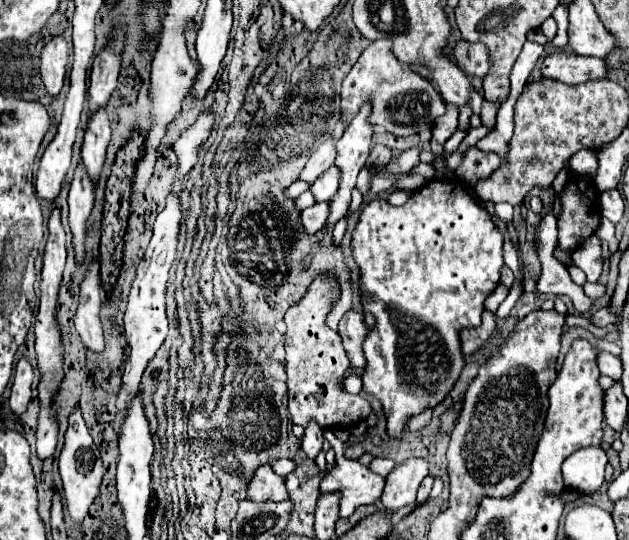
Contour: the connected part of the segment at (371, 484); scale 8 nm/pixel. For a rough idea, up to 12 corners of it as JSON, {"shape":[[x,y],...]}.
{"shape":[[331,429],[323,436],[337,465],[321,493],[343,493],[341,517],[381,499],[385,479],[361,461],[345,459],[344,443]]}

